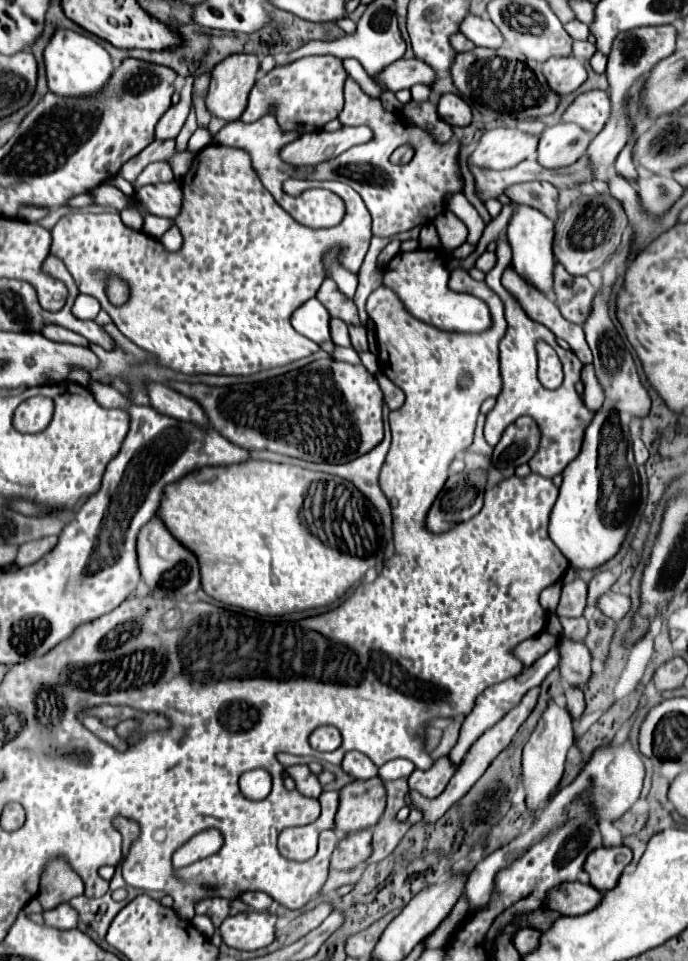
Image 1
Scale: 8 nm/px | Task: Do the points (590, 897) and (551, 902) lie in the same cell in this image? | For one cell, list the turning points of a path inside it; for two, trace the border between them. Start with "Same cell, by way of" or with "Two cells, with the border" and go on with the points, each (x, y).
Same cell, by way of (574, 899), (561, 901)

